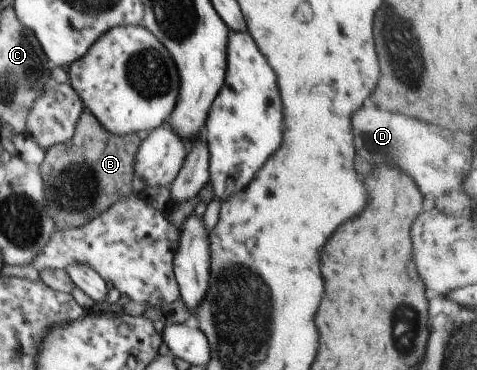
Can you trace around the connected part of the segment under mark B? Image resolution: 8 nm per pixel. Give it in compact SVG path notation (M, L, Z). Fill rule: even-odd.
M84 109L73 136L67 142L48 148L39 166L46 190L46 211L55 221L56 230L82 227L103 214L112 204L136 194L131 181L135 175L134 162L141 143L137 133L110 133L91 112Z

